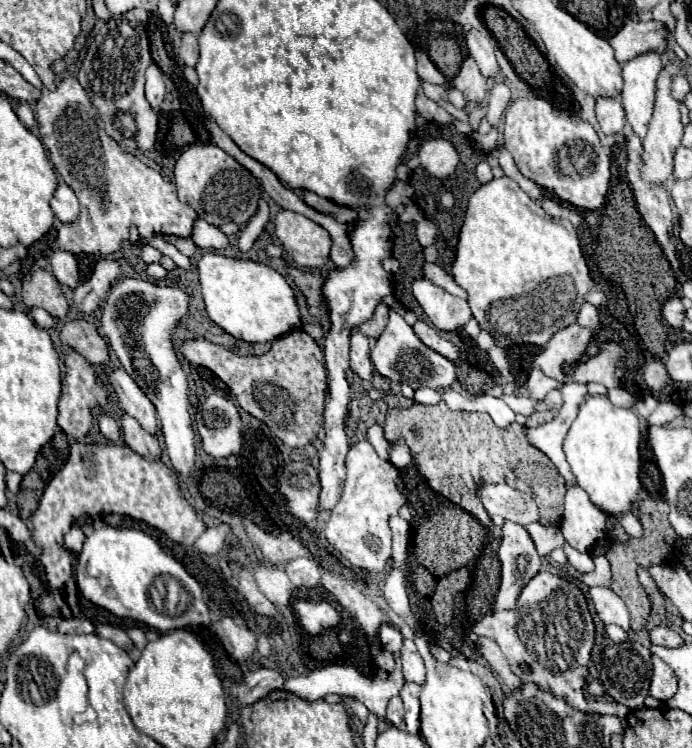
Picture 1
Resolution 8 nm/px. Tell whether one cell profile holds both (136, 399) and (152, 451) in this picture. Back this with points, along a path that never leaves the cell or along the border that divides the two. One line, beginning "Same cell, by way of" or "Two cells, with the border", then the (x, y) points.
Two cells, with the border (126, 413), (132, 416), (133, 419), (136, 419), (137, 423), (140, 424), (140, 426), (144, 428), (145, 431), (148, 431), (152, 436), (156, 437)

